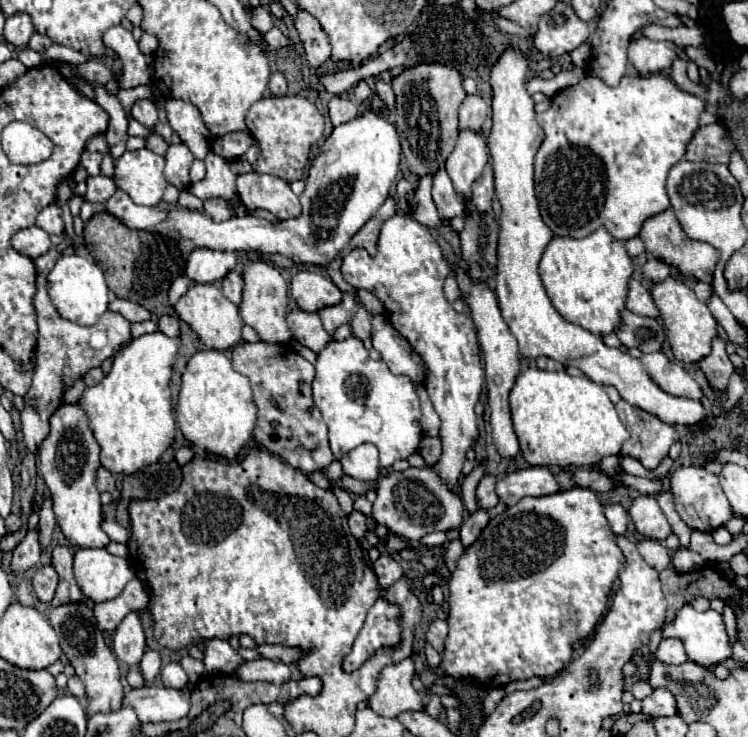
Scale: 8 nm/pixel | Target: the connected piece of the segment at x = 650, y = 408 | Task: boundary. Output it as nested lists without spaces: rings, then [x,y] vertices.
[[[509,48],[503,52],[499,62],[491,70],[491,88],[493,88],[493,128],[487,138],[491,150],[491,162],[495,170],[495,196],[501,202],[501,222],[499,222],[499,240],[497,240],[497,274],[495,274],[495,294],[499,298],[501,314],[519,342],[519,352],[525,358],[549,356],[565,366],[579,368],[587,378],[597,384],[615,386],[619,396],[631,406],[655,414],[663,422],[671,424],[697,424],[707,418],[707,412],[701,402],[677,398],[663,392],[649,374],[643,370],[643,364],[623,354],[619,348],[609,348],[603,340],[585,328],[567,322],[553,306],[539,278],[537,266],[547,242],[553,238],[553,232],[543,222],[539,214],[539,202],[533,186],[533,158],[543,142],[543,130],[535,122],[535,104],[527,94],[527,80],[531,74],[529,62],[525,56]]]

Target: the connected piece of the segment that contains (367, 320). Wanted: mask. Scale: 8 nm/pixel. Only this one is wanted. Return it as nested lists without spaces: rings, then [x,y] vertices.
[[[361,306],[349,326],[351,326],[351,334],[361,342],[365,342],[371,336],[371,314]]]

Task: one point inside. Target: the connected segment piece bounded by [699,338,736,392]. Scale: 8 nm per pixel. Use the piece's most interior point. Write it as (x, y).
(717, 367)

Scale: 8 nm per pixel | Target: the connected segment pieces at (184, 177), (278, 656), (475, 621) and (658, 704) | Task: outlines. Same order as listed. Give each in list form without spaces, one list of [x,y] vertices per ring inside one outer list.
[[[171,144],[165,154],[165,178],[169,184],[173,184],[179,190],[189,188],[189,168],[193,164],[193,154],[185,144]]]
[[[261,644],[261,646],[255,646],[255,652],[267,660],[273,660],[273,662],[283,662],[283,664],[295,664],[299,658],[301,658],[301,652],[299,650],[293,650],[293,648],[285,648],[285,646],[271,646],[271,644]]]
[[[571,488],[571,490],[549,494],[549,496],[541,496],[541,498],[523,498],[523,502],[517,502],[515,506],[507,508],[507,512],[503,512],[501,516],[491,518],[489,524],[485,526],[485,530],[481,532],[481,536],[477,538],[477,542],[463,552],[463,556],[459,558],[459,564],[449,580],[449,618],[447,618],[449,636],[445,640],[445,652],[441,654],[443,662],[435,672],[447,674],[447,676],[473,676],[479,684],[485,684],[485,688],[505,686],[513,680],[527,680],[533,676],[549,678],[549,676],[555,676],[557,672],[561,672],[571,660],[575,640],[591,634],[593,628],[597,626],[597,622],[601,620],[601,616],[605,614],[613,580],[619,576],[619,570],[625,566],[625,556],[615,542],[617,536],[613,534],[605,514],[603,514],[603,506],[605,504],[595,490]]]
[[[655,688],[651,696],[645,698],[645,714],[649,716],[675,716],[677,702],[675,696],[665,688]]]

